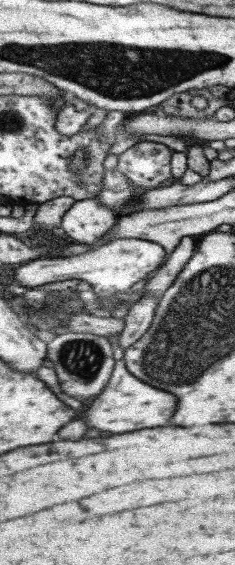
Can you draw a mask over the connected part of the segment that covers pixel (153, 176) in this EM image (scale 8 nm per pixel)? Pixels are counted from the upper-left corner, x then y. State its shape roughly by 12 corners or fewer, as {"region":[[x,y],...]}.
{"region":[[138,142],[118,156],[117,170],[136,188],[172,178],[173,153]]}

